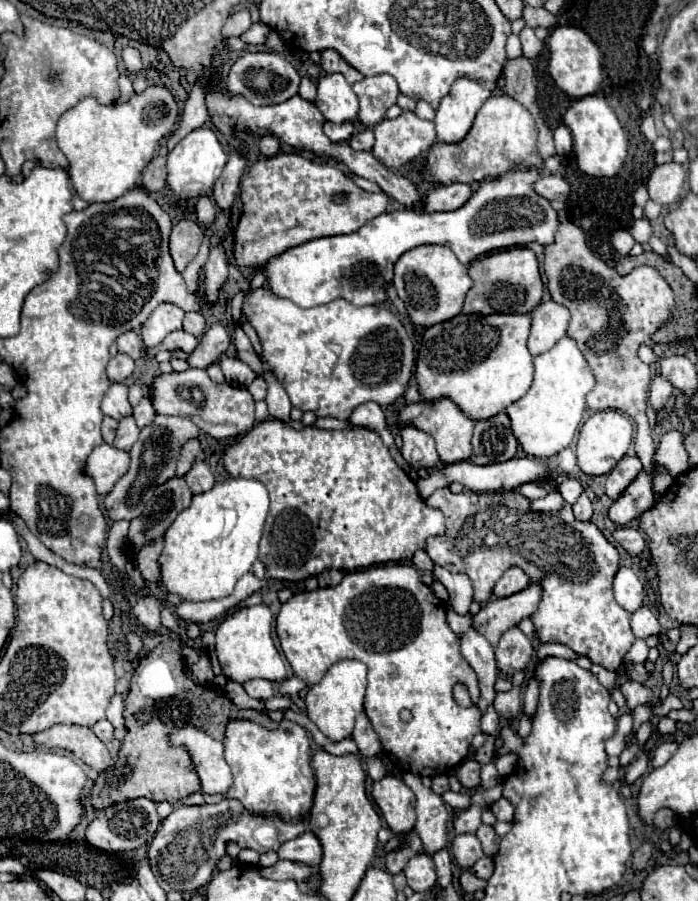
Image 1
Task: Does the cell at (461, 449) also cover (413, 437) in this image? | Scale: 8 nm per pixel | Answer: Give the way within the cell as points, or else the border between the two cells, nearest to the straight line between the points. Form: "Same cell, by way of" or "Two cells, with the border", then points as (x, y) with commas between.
Two cells, with the border (400, 427), (414, 424), (417, 428), (430, 434), (435, 439), (437, 454), (441, 464)

